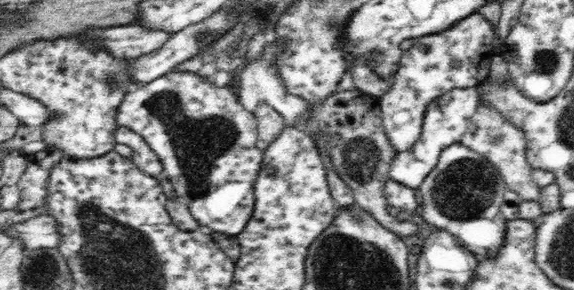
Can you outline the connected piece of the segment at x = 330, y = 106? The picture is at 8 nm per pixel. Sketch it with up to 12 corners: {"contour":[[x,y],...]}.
{"contour":[[340,90],[306,132],[331,133],[333,167],[355,203],[398,236],[420,235],[386,210],[398,152],[378,98]]}

